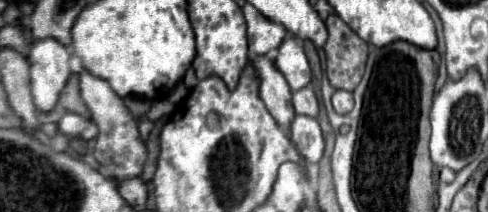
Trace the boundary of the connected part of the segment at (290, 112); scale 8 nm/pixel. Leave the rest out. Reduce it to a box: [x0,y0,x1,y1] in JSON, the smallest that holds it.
[252,56,294,128]

